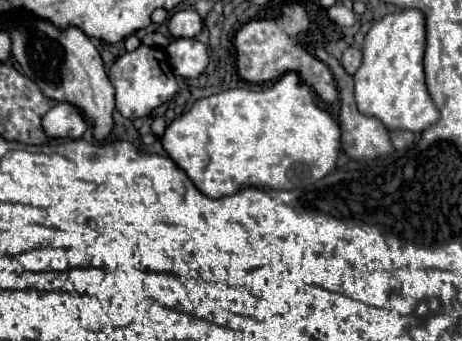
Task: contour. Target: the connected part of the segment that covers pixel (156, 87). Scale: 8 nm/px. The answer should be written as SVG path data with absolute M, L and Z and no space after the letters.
M144 44L138 46L134 52L126 52L124 56L120 56L112 64L110 82L116 90L116 110L124 118L148 116L154 108L164 104L166 100L170 100L178 90L176 76L174 76L174 70L170 66L168 54L158 50L158 48L144 46Z

